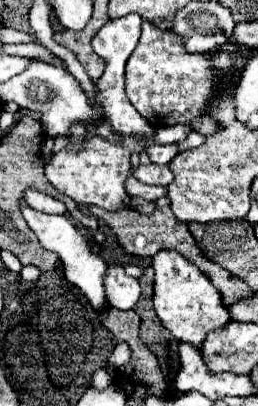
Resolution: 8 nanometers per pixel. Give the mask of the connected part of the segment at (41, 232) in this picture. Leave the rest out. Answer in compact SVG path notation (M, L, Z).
M29 206L20 207L21 213L26 220L29 228L35 232L35 236L39 238L41 246L59 254L65 268L67 268L67 280L71 284L75 284L77 288L81 288L81 292L89 298L89 302L93 304L93 308L101 310L105 308L107 304L107 298L105 298L105 286L103 286L103 274L107 270L107 264L103 262L103 258L99 254L95 254L91 250L91 244L89 240L75 228L75 224L67 218L67 216L49 216L45 212L37 212Z

